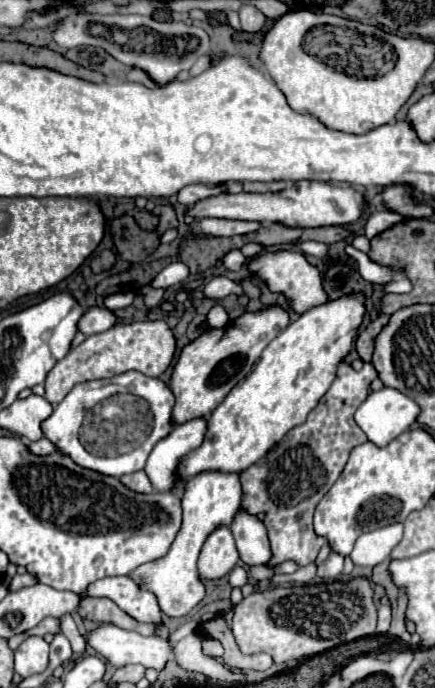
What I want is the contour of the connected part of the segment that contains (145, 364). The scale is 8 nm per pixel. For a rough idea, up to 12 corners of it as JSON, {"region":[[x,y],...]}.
{"region":[[167,322],[115,324],[87,336],[45,380],[57,406],[75,384],[127,370],[161,376]]}

